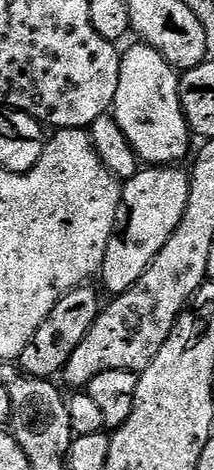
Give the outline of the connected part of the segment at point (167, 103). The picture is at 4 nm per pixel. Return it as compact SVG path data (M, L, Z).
M137 45L121 55L120 84L116 84L113 116L120 128L124 128L128 144L132 144L136 156L147 167L181 163L181 158L190 150L192 135L182 111L179 75L156 48Z

